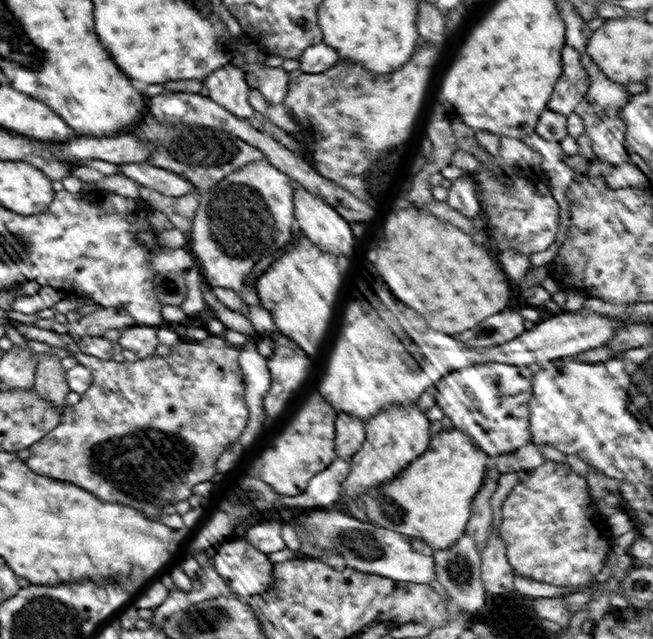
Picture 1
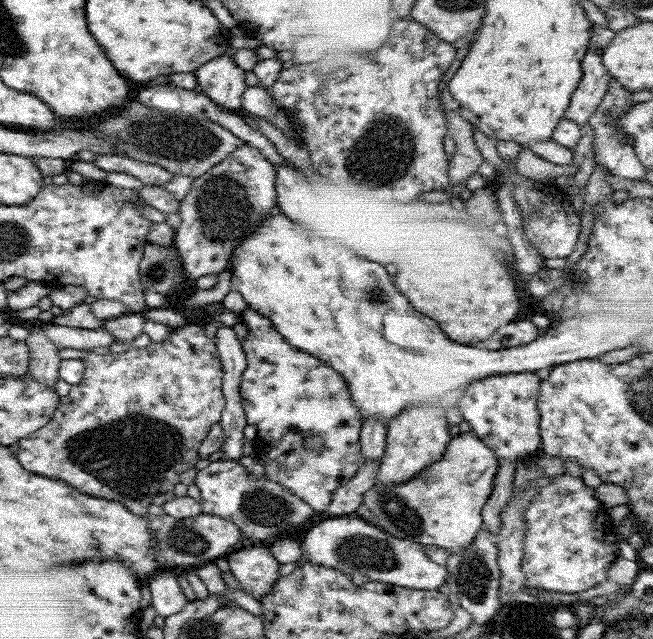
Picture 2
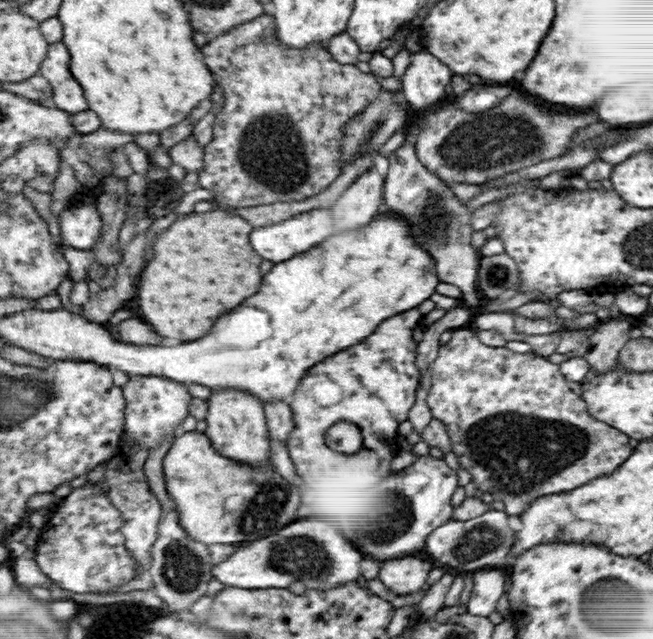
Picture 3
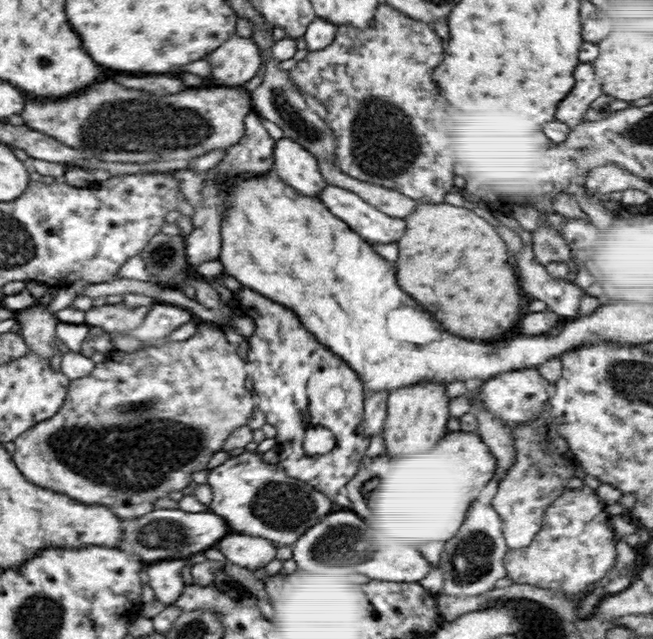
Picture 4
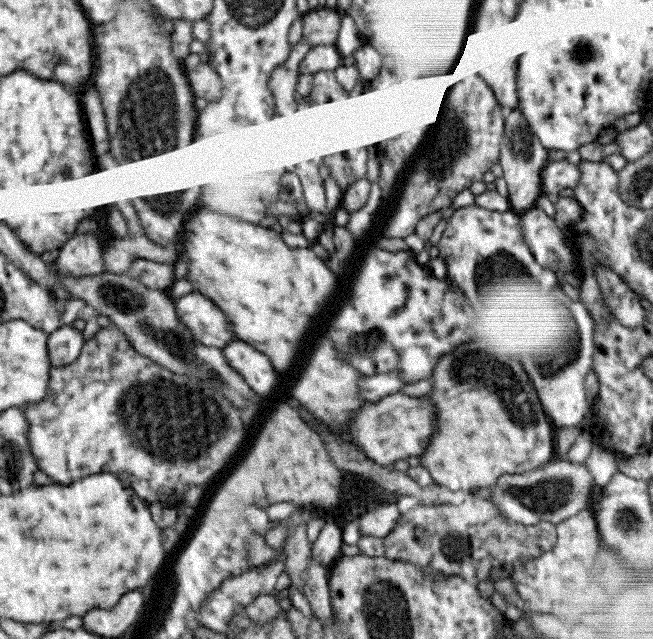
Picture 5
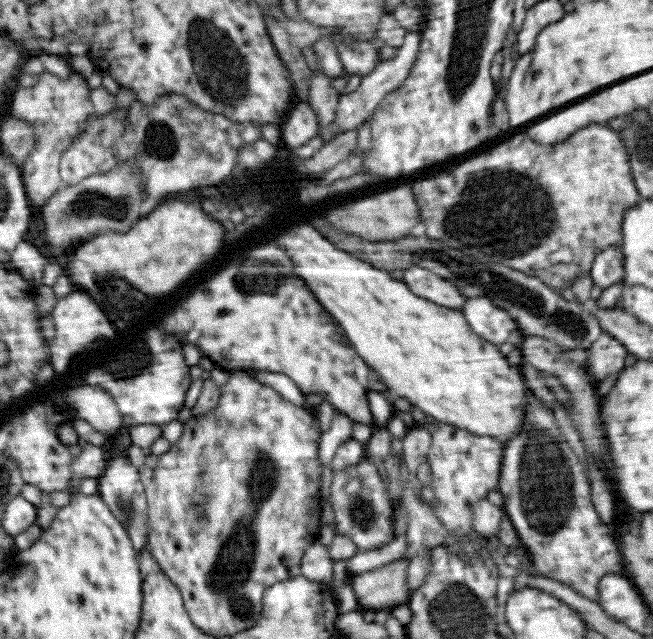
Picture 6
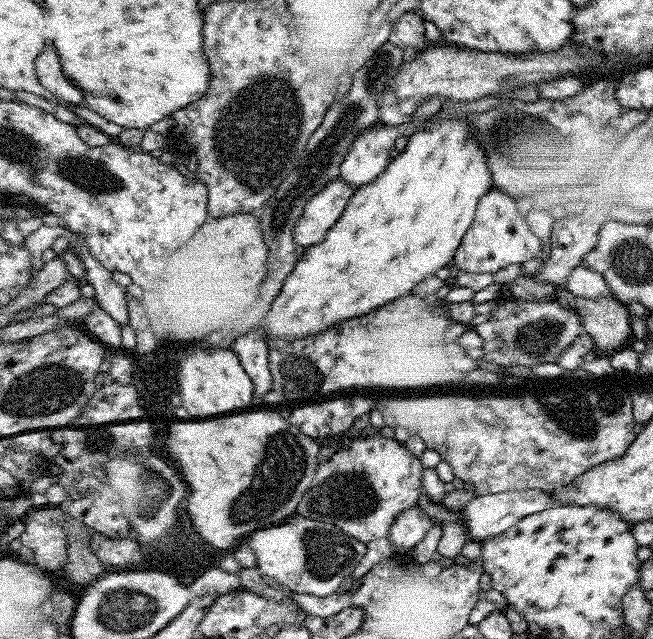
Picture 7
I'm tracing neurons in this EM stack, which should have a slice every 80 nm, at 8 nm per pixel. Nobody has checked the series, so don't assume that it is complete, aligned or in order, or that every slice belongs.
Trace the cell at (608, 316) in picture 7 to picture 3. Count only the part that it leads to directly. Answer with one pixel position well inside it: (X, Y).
(614, 334)

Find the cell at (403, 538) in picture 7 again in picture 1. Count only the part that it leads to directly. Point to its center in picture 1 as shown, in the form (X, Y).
(245, 572)

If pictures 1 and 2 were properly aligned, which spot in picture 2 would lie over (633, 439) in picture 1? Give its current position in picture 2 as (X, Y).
(640, 443)

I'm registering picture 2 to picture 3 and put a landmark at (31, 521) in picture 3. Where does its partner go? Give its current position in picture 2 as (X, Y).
(621, 519)

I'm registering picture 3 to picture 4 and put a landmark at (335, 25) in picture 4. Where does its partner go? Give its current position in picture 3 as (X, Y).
(322, 37)

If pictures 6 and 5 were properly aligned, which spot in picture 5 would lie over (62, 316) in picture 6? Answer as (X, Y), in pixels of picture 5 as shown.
(576, 398)

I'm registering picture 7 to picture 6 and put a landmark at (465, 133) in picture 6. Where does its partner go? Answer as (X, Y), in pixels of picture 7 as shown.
(142, 178)

